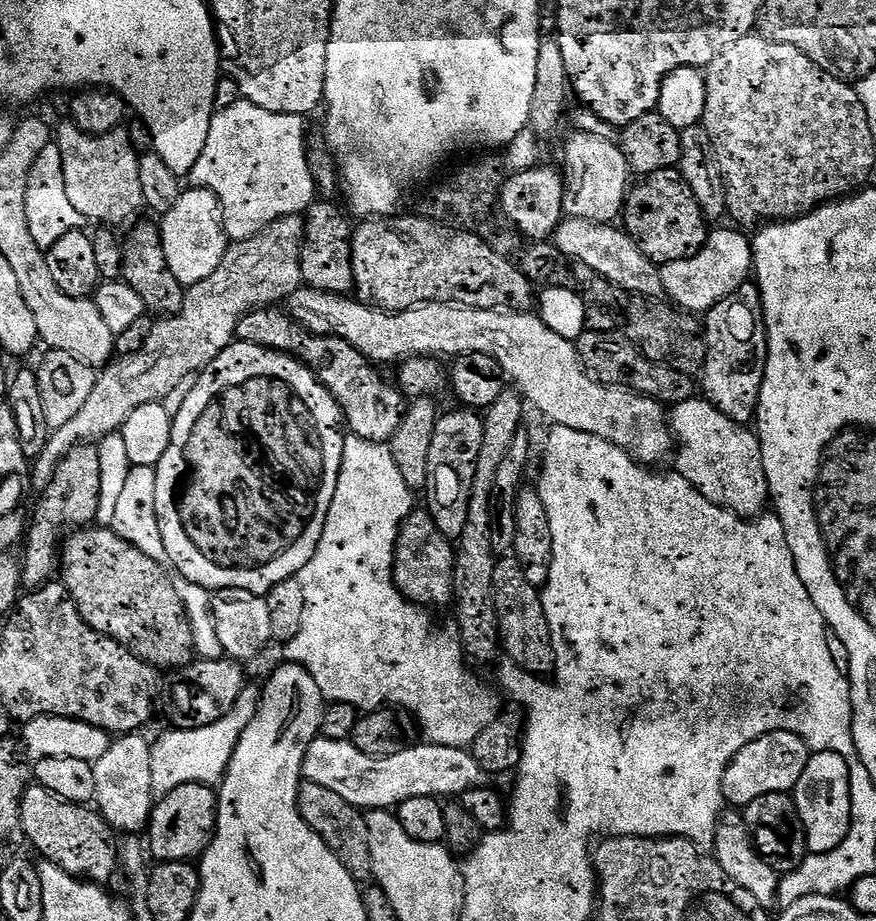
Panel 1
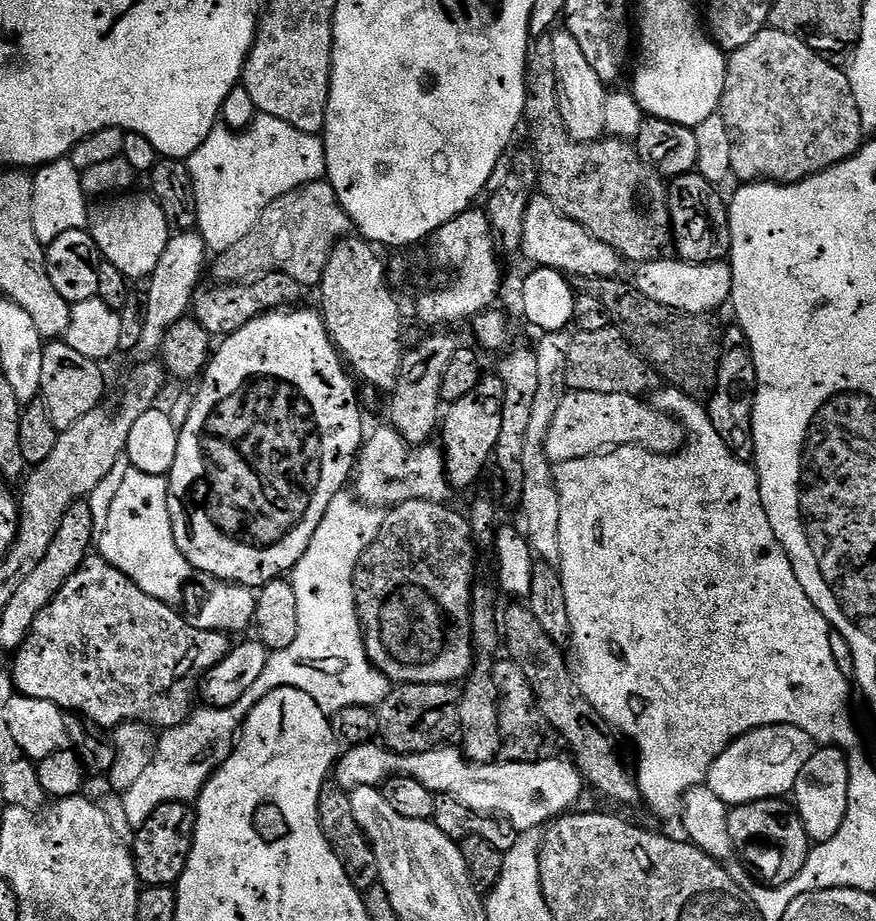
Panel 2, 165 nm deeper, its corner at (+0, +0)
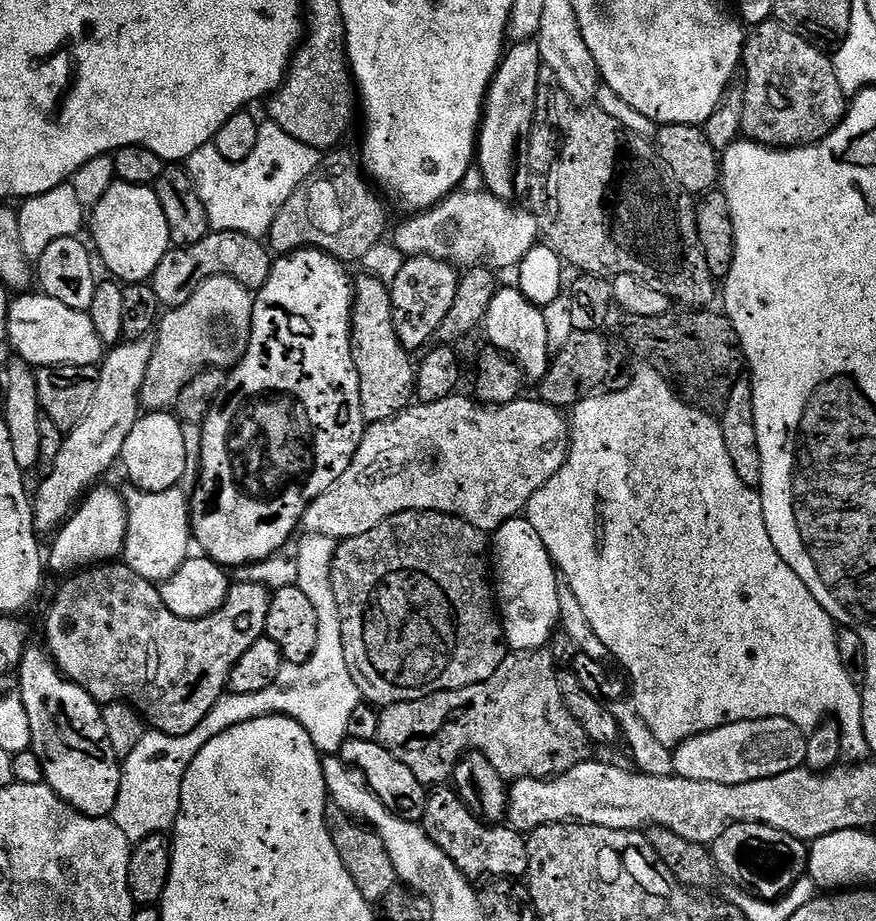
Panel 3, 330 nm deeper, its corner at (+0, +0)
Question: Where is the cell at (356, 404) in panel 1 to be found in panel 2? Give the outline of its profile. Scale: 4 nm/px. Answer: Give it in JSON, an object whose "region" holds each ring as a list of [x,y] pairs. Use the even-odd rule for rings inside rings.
{"region":[[[267,272],[265,276],[257,276],[251,282],[242,284],[217,283],[216,288],[201,287],[194,297],[194,318],[214,338],[223,338],[234,334],[246,322],[266,312],[287,309],[301,303],[300,295],[305,295],[305,288],[290,274],[285,272]]]}

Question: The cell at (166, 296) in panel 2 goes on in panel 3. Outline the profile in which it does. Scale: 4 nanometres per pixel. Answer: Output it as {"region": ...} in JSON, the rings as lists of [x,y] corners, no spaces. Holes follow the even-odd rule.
{"region":[[[148,338],[129,340],[115,345],[105,355],[99,365],[98,390],[94,390],[94,402],[90,402],[86,418],[82,418],[82,422],[78,422],[78,426],[65,435],[54,466],[43,477],[40,489],[37,492],[35,489],[37,533],[51,533],[57,525],[67,520],[89,489],[99,481],[96,479],[106,475],[108,467],[123,457],[126,438],[130,438],[130,430],[134,430],[136,421],[142,415],[140,391],[146,378],[146,366],[150,366],[152,346],[153,341]]]}

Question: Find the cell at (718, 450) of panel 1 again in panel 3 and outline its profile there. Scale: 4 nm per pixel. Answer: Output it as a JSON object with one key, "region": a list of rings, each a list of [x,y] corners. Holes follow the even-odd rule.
{"region":[[[457,394],[429,404],[416,402],[394,418],[368,424],[350,466],[346,466],[346,474],[308,504],[303,531],[326,534],[339,542],[374,530],[374,526],[394,514],[445,512],[461,516],[485,534],[495,534],[506,521],[519,517],[527,509],[530,498],[562,470],[570,443],[569,417],[539,398],[485,406],[468,396]]]}

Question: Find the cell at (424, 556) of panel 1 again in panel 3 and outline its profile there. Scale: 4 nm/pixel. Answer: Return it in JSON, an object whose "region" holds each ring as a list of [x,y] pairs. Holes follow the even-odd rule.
{"region":[[[403,512],[386,518],[374,530],[358,534],[349,540],[337,543],[336,553],[332,559],[332,589],[334,602],[338,602],[338,614],[342,626],[342,654],[350,670],[350,678],[358,686],[361,697],[367,703],[387,706],[397,700],[417,700],[430,694],[462,690],[478,682],[486,682],[498,666],[502,666],[510,649],[504,639],[504,626],[498,611],[498,601],[494,595],[494,584],[490,579],[490,540],[489,537],[461,516],[451,516],[445,512]]]}

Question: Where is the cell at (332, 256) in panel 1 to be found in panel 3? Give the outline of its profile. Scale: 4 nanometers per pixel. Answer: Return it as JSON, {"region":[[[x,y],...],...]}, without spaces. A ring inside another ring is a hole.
{"region":[[[361,274],[354,280],[352,293],[352,357],[358,370],[362,414],[368,424],[394,418],[413,403],[416,368],[409,349],[402,346],[394,330],[392,289],[376,276]]]}

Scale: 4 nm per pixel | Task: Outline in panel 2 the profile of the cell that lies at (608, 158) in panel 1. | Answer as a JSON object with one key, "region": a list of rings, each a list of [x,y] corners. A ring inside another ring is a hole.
{"region":[[[557,31],[552,38],[552,68],[564,95],[564,101],[561,99],[558,104],[564,129],[574,140],[599,140],[606,132],[606,81],[594,74],[594,66],[590,66],[586,54],[582,54],[582,46],[578,46],[568,31]]]}

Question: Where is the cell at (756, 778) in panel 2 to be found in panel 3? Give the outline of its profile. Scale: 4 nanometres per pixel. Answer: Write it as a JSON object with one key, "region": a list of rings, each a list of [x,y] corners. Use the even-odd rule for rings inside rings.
{"region":[[[762,718],[723,724],[709,732],[699,732],[675,745],[675,775],[694,782],[741,784],[762,778],[774,778],[795,768],[805,767],[808,738],[805,729],[794,726],[786,718]]]}

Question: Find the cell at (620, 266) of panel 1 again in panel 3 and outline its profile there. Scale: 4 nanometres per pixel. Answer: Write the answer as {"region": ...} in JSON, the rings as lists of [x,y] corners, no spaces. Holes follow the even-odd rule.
{"region":[[[457,190],[433,208],[404,218],[396,228],[394,243],[406,258],[430,256],[453,266],[480,266],[487,262],[496,270],[515,269],[542,236],[535,214],[527,207],[516,206],[487,190],[478,193]]]}

